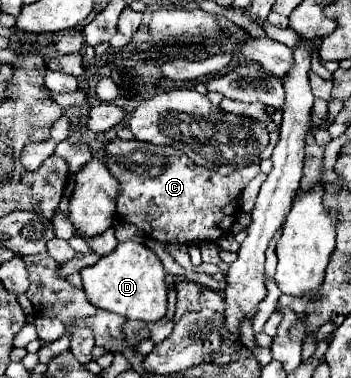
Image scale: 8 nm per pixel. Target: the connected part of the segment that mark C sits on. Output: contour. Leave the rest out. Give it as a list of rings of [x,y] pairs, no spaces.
[[[114,139],[106,143],[104,163],[120,181],[120,197],[116,197],[118,215],[162,243],[218,241],[236,221],[240,191],[260,173],[259,165],[249,164],[222,177],[216,171],[194,167],[190,157],[172,147],[138,139]]]

